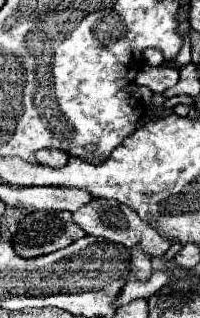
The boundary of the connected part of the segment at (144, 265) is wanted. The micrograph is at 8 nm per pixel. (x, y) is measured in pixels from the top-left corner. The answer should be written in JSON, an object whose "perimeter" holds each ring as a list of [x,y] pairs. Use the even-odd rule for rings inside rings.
{"perimeter":[[[136,246],[130,250],[132,252],[132,264],[136,268],[136,278],[138,280],[146,280],[152,276],[152,266],[150,266],[150,256],[144,256],[142,248]]]}

